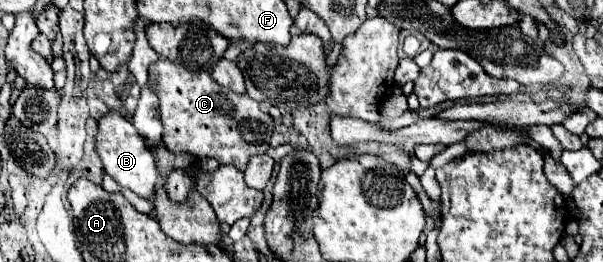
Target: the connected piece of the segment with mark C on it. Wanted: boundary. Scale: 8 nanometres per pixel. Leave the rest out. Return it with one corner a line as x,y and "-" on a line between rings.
162,57
150,65
150,79
158,87
162,139
170,151
190,153
196,159
214,157
236,169
246,169
252,155
268,151
274,121
260,109
258,101
228,91
208,71
190,71
182,63
170,63

